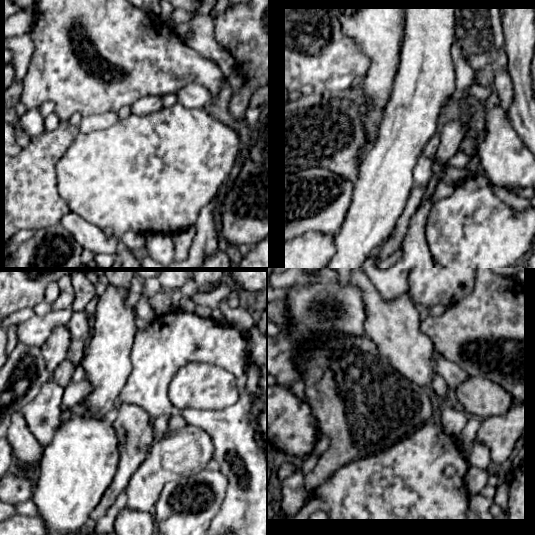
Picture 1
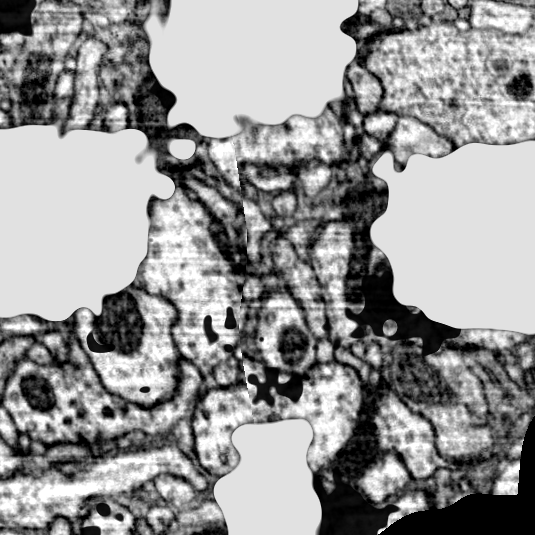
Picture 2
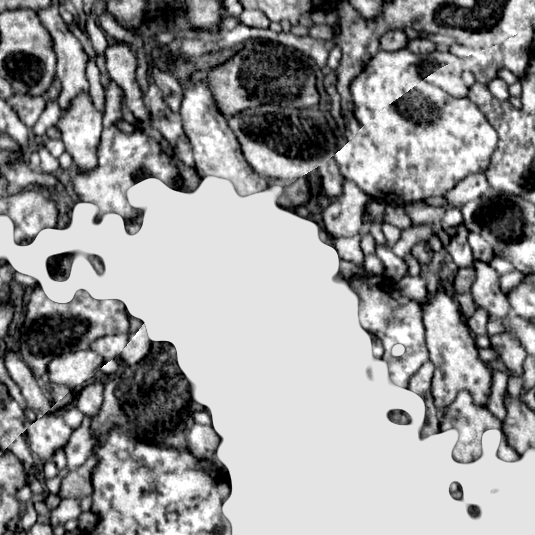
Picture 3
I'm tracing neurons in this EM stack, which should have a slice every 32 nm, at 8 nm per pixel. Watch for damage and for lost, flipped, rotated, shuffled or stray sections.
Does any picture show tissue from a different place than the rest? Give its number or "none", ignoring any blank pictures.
2

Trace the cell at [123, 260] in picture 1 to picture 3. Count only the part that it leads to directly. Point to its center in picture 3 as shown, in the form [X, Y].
[421, 252]

